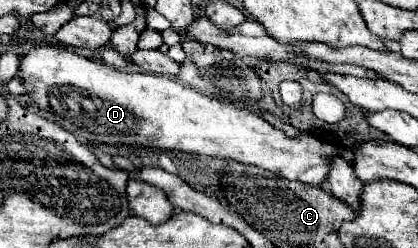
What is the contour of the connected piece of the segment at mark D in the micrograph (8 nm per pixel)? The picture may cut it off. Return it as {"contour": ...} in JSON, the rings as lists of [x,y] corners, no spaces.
{"contour":[[[37,46],[27,56],[21,58],[19,76],[25,82],[27,94],[33,102],[37,102],[47,112],[57,112],[59,118],[71,122],[71,132],[81,144],[143,144],[153,148],[163,148],[167,152],[181,154],[201,154],[201,156],[219,156],[243,164],[253,164],[263,170],[269,170],[281,178],[297,180],[311,186],[323,186],[329,164],[335,156],[339,156],[339,148],[329,142],[317,140],[311,134],[301,134],[289,138],[285,132],[273,128],[261,116],[251,110],[237,108],[219,98],[205,96],[191,86],[179,84],[167,76],[155,74],[129,74],[119,72],[107,66],[105,62],[87,60],[73,52],[67,52],[61,46]]]}

